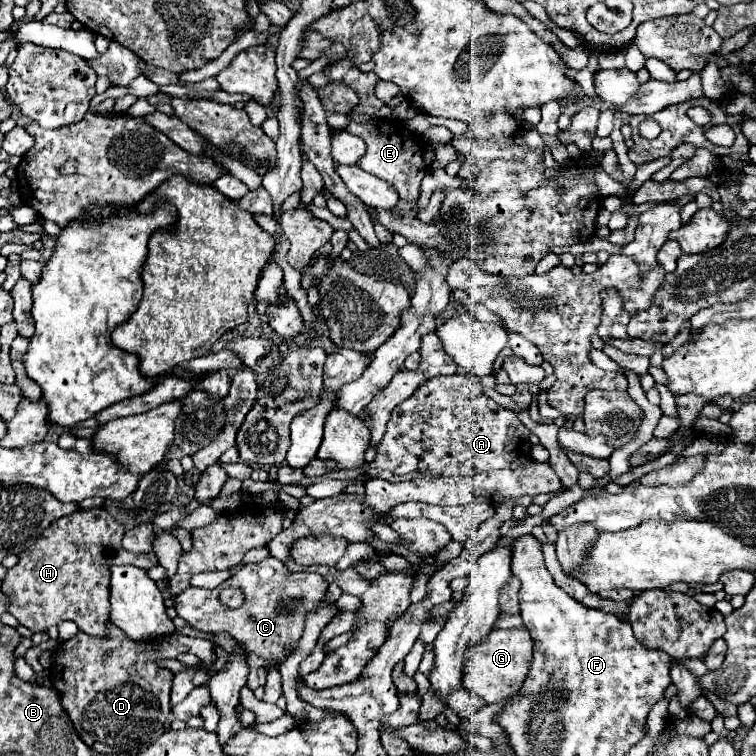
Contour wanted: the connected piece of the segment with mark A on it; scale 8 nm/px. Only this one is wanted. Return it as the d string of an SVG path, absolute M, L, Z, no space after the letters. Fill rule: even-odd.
M455 373L451 377L433 377L421 385L413 397L397 405L387 423L387 431L377 447L375 467L387 469L395 475L409 475L421 469L431 475L477 475L491 469L517 469L531 459L529 451L519 451L529 439L529 429L517 419L517 415L489 397L483 395L483 387L477 377Z

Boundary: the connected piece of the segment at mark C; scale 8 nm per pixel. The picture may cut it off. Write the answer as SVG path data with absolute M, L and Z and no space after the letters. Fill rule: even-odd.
M263 559L261 563L245 563L241 571L229 577L215 589L189 587L185 593L175 597L177 615L187 623L209 633L229 633L233 635L245 651L259 655L265 661L279 661L277 665L267 665L269 671L279 671L279 665L289 657L285 645L297 645L303 635L307 613L315 611L327 595L329 583L319 573L291 573L277 559ZM225 587L237 587L243 593L243 605L237 609L227 609L219 603L219 593Z

